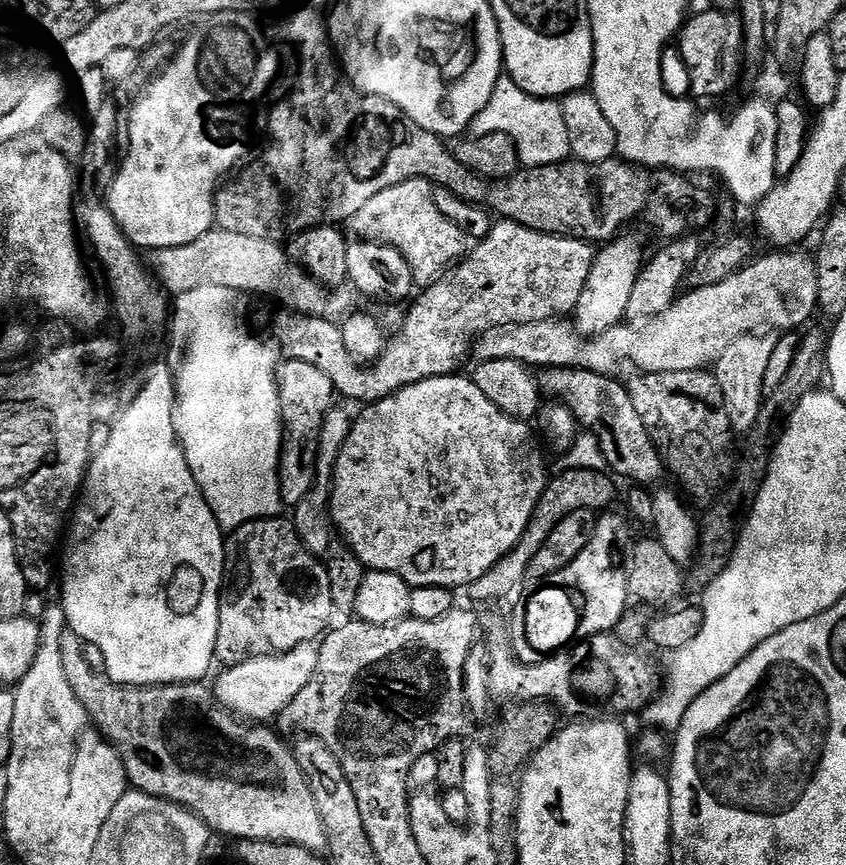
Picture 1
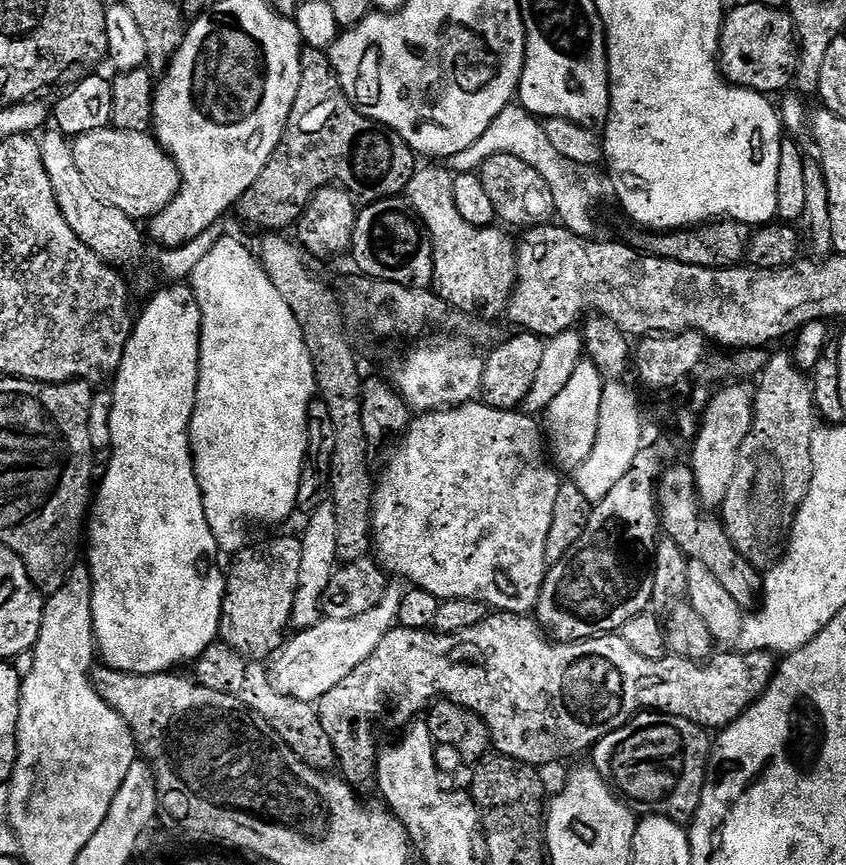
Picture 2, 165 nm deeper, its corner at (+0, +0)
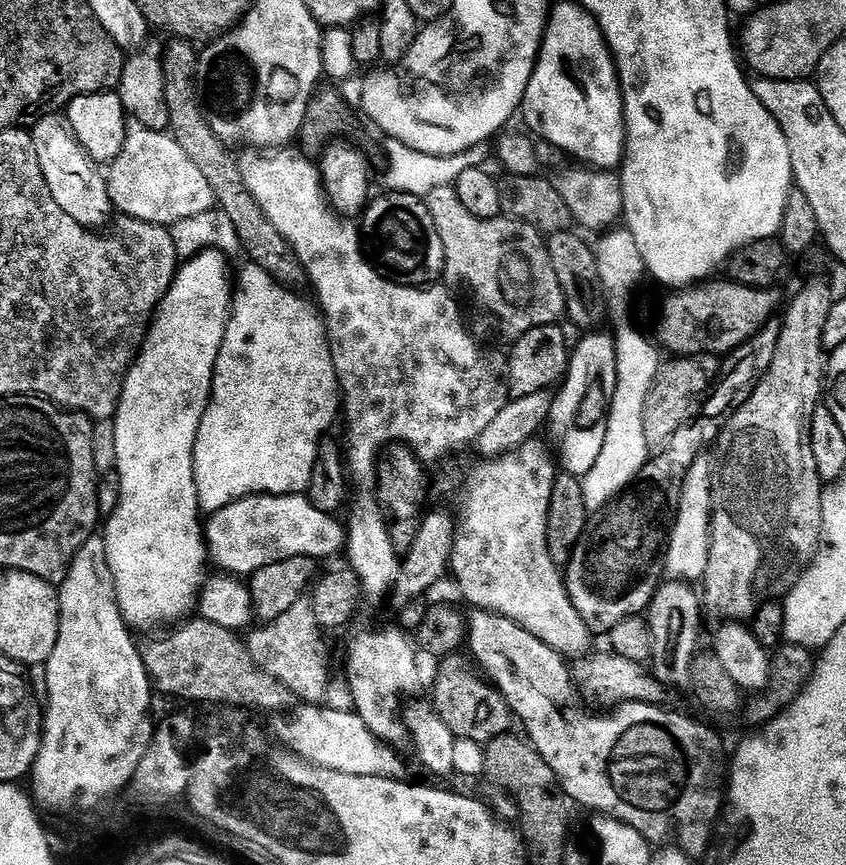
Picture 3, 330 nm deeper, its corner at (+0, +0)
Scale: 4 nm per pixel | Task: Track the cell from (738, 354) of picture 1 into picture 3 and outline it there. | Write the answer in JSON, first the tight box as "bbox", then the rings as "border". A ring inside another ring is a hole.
{"bbox":[664,454,714,582],"border":[[[702,454],[690,466],[686,482],[682,486],[680,505],[676,511],[676,521],[672,523],[672,533],[668,535],[668,547],[664,554],[664,571],[669,581],[700,582],[706,574],[706,562],[710,542],[708,530],[712,522],[712,482],[714,468],[708,465],[707,455]]]}

